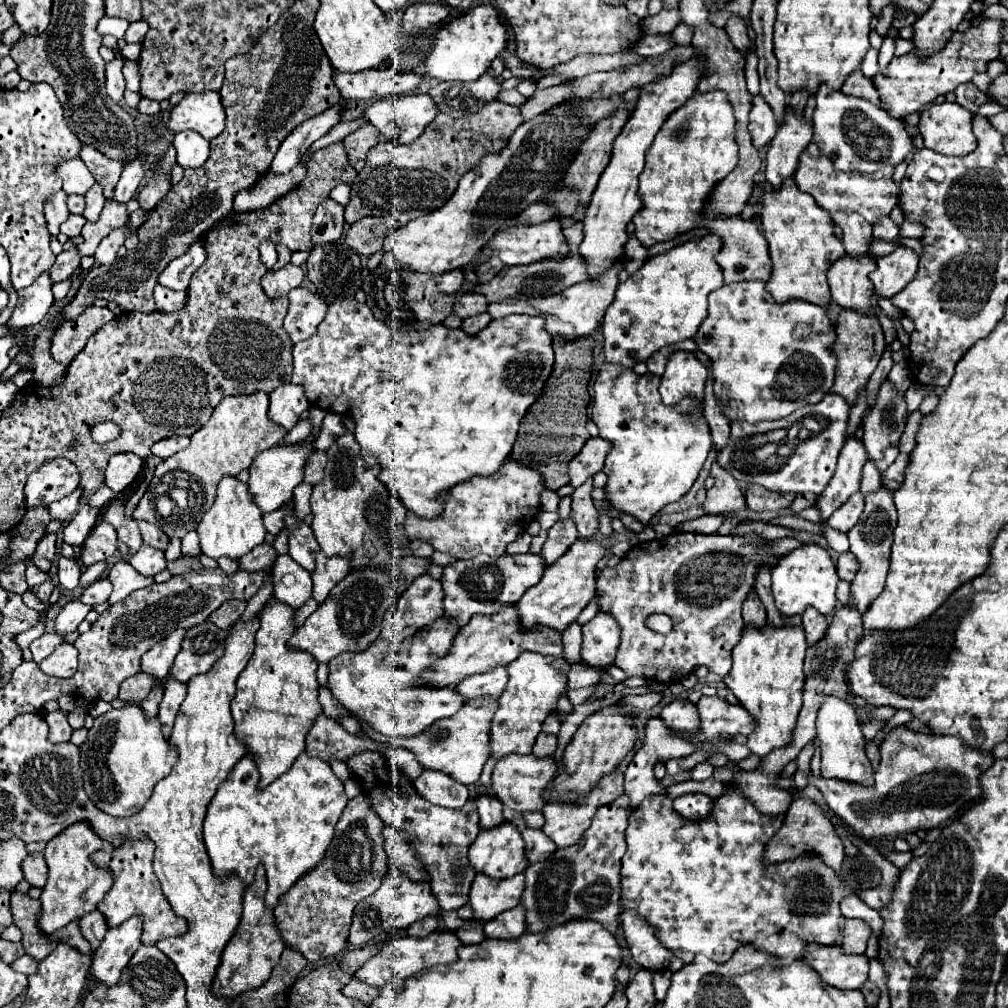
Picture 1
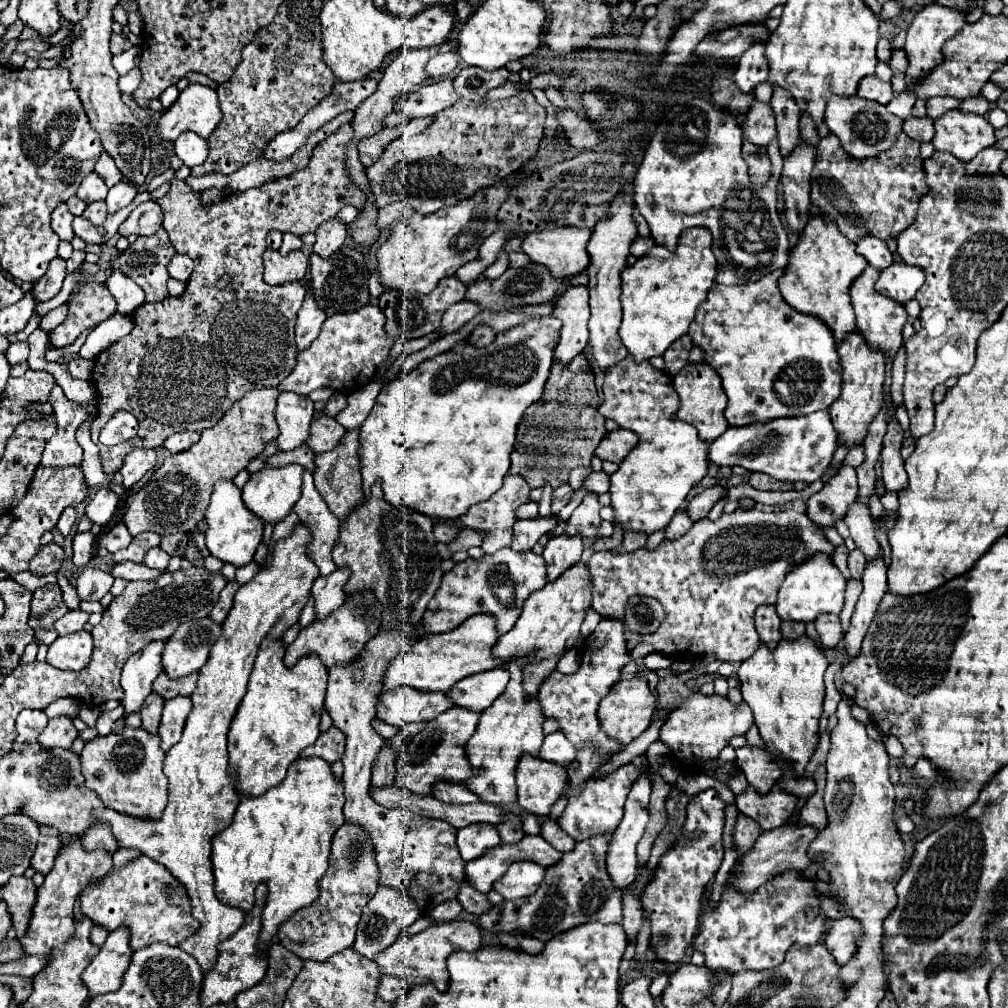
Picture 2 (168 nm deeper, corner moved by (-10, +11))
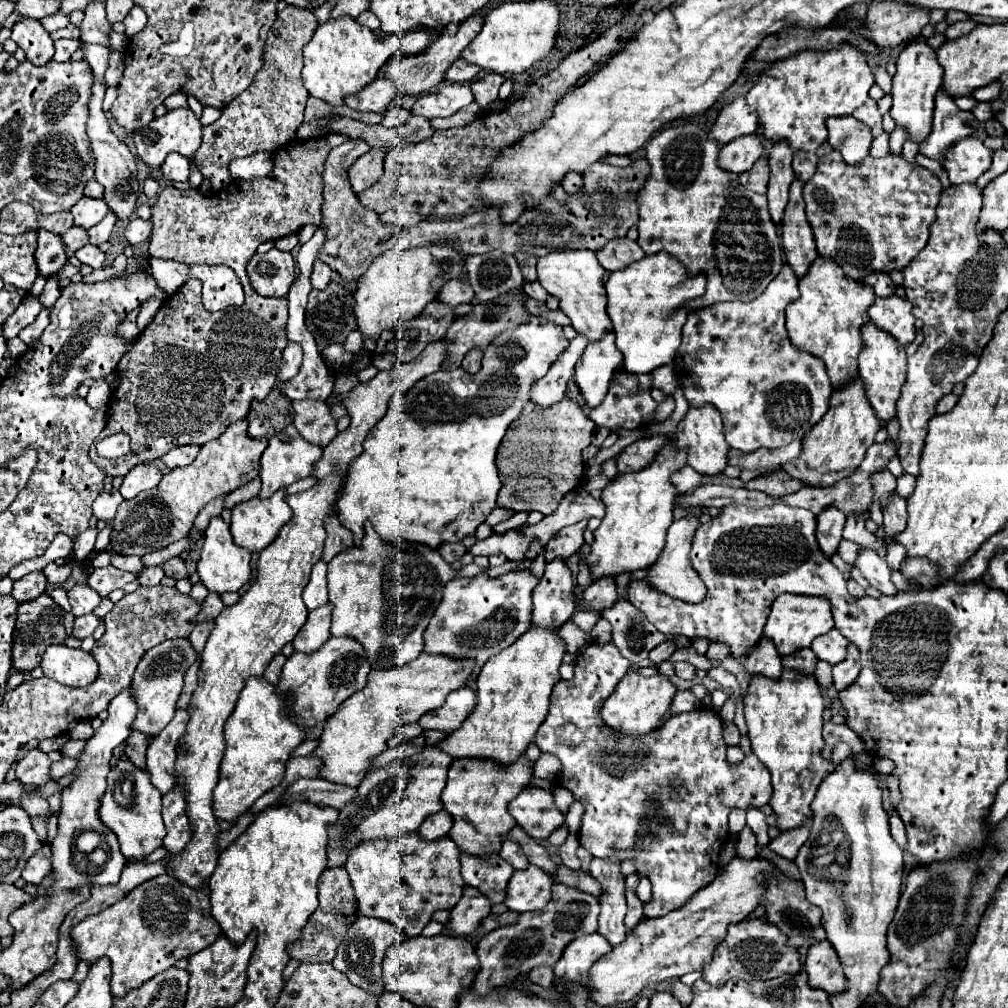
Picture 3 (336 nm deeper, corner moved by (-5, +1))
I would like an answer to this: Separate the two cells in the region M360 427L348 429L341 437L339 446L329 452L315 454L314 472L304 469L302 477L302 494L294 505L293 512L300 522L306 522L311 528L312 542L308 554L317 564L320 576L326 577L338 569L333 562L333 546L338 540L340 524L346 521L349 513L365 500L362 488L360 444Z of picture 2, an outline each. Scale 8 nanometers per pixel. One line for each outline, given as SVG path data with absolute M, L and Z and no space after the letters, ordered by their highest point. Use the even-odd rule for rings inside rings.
M360 427L348 429L341 437L339 446L329 452L315 454L314 458L314 485L321 495L322 501L327 504L329 511L337 517L339 523L346 521L349 513L365 500L362 488L360 444Z
M304 469L302 477L302 494L294 505L293 512L300 522L306 522L311 528L312 542L308 546L308 554L317 564L320 576L326 577L338 569L333 562L333 546L338 540L340 523L329 511L327 504L314 485L313 472Z

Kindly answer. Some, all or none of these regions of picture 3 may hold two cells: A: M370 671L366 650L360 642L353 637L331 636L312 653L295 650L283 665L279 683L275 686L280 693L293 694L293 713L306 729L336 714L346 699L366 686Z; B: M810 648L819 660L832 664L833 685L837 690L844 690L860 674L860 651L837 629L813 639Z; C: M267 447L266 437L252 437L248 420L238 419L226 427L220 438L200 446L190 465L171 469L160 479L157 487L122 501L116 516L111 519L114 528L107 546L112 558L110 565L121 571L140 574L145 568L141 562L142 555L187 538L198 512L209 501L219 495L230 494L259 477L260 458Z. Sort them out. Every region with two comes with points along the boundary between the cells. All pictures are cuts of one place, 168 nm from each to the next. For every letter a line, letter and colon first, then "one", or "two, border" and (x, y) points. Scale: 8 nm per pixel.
A: one
B: two, border (849, 642), (846, 646), (844, 658), (832, 665)
C: two, border (110, 552), (115, 551), (122, 554), (140, 556)

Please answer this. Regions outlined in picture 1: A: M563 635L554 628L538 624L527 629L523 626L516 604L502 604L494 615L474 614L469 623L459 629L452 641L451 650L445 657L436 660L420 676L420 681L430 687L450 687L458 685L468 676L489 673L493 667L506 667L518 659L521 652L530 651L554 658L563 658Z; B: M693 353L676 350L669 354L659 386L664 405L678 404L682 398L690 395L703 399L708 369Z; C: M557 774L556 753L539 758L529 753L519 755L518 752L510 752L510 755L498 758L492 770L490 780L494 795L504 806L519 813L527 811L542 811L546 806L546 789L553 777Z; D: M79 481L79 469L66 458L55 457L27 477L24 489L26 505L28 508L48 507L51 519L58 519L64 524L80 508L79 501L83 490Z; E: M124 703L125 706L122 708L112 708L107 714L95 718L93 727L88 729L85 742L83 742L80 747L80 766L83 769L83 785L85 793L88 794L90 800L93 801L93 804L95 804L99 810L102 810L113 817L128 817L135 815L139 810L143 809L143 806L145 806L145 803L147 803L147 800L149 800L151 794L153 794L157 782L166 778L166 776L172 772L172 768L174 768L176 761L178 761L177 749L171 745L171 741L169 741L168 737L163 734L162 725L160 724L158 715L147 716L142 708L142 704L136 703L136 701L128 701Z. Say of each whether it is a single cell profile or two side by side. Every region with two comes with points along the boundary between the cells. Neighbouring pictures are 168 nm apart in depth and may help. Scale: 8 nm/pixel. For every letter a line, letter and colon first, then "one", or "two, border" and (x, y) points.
A: one
B: one
C: one
D: two, border (79, 487), (51, 502), (48, 506)
E: one

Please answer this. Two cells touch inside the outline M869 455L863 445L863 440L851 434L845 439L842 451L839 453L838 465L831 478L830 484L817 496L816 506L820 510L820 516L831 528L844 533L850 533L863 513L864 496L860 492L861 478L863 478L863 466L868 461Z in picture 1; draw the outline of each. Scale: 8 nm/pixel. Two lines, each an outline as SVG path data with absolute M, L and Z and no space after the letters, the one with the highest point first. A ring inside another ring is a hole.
M851 434L849 438L845 439L830 484L827 484L823 492L820 492L816 498L816 506L820 510L823 521L828 520L834 510L837 510L855 492L860 492L863 466L868 459L867 449L865 449L861 438Z
M855 492L848 500L844 501L837 510L834 510L826 523L835 530L850 533L863 513L864 496L861 492Z

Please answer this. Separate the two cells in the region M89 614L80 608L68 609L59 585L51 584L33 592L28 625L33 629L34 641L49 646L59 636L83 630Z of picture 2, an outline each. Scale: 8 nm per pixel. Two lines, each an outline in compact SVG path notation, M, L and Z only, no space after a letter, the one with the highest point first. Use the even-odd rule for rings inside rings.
M51 584L37 591L33 592L30 605L30 615L28 620L28 625L30 629L34 632L34 641L37 641L38 645L48 645L52 643L53 640L59 637L56 629L54 628L56 621L63 617L65 613L68 613L70 609L65 606L62 598L62 591L58 584Z
M80 608L76 610L70 610L65 613L63 617L56 621L54 628L59 636L64 636L70 633L76 633L84 629L85 623L89 621L89 614Z

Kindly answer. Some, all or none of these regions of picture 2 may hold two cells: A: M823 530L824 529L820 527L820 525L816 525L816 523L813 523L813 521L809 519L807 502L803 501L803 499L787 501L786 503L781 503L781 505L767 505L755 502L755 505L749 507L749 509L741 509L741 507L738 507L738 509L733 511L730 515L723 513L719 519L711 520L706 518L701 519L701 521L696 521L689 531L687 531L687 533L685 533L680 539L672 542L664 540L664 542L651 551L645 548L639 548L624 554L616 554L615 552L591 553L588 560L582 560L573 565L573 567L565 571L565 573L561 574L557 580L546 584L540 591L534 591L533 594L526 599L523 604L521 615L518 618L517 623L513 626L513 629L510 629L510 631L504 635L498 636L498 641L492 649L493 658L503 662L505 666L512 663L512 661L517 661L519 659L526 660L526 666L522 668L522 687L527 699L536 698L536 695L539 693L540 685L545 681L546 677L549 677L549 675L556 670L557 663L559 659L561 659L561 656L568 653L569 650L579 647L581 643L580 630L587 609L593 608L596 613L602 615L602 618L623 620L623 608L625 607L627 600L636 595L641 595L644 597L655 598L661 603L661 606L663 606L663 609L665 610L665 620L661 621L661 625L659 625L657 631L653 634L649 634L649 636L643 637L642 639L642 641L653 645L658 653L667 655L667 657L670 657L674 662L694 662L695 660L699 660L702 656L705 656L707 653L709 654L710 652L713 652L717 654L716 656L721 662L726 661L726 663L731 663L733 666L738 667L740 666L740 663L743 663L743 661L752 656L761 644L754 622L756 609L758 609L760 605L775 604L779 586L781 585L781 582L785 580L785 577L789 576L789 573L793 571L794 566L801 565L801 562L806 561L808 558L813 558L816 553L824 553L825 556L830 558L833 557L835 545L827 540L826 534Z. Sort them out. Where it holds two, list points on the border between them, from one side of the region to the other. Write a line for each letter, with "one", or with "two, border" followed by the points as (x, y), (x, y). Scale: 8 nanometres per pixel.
A: two, border (585, 561), (591, 584), (591, 607)

